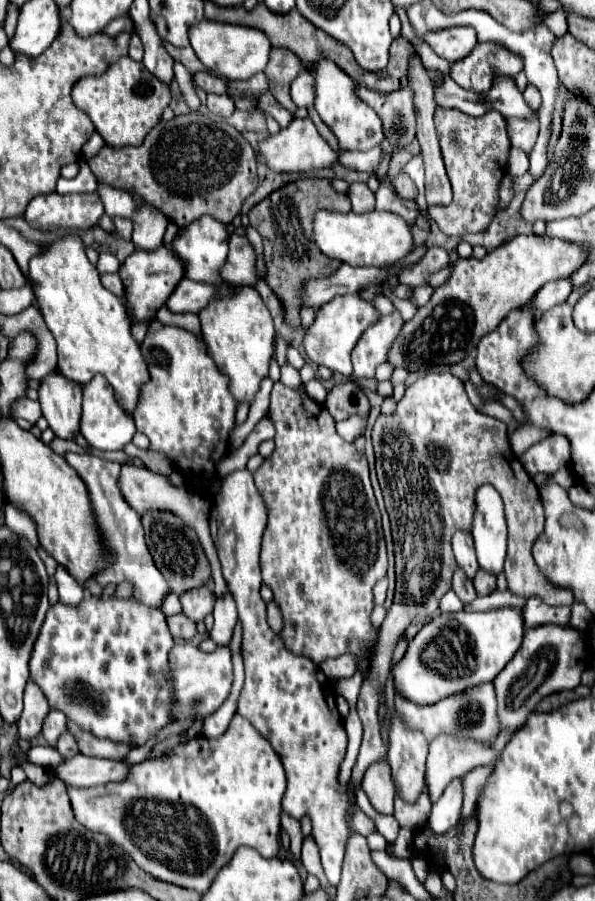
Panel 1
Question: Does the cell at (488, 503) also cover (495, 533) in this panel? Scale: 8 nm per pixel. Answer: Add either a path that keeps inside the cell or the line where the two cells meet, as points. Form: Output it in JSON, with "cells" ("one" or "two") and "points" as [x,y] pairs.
{"cells":"one","points":[[492,518]]}

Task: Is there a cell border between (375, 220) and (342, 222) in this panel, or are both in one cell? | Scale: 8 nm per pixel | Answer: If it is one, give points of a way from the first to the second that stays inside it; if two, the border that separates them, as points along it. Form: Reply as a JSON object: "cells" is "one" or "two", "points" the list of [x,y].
{"cells":"one","points":[[361,231]]}

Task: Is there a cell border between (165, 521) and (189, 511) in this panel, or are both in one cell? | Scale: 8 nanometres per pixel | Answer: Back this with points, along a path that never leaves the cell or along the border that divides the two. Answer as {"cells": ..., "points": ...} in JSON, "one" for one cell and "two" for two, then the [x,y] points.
{"cells":"two","points":[[141,516],[149,510],[168,510],[181,517],[194,529],[197,533],[197,538],[200,538],[211,565],[211,585]]}

